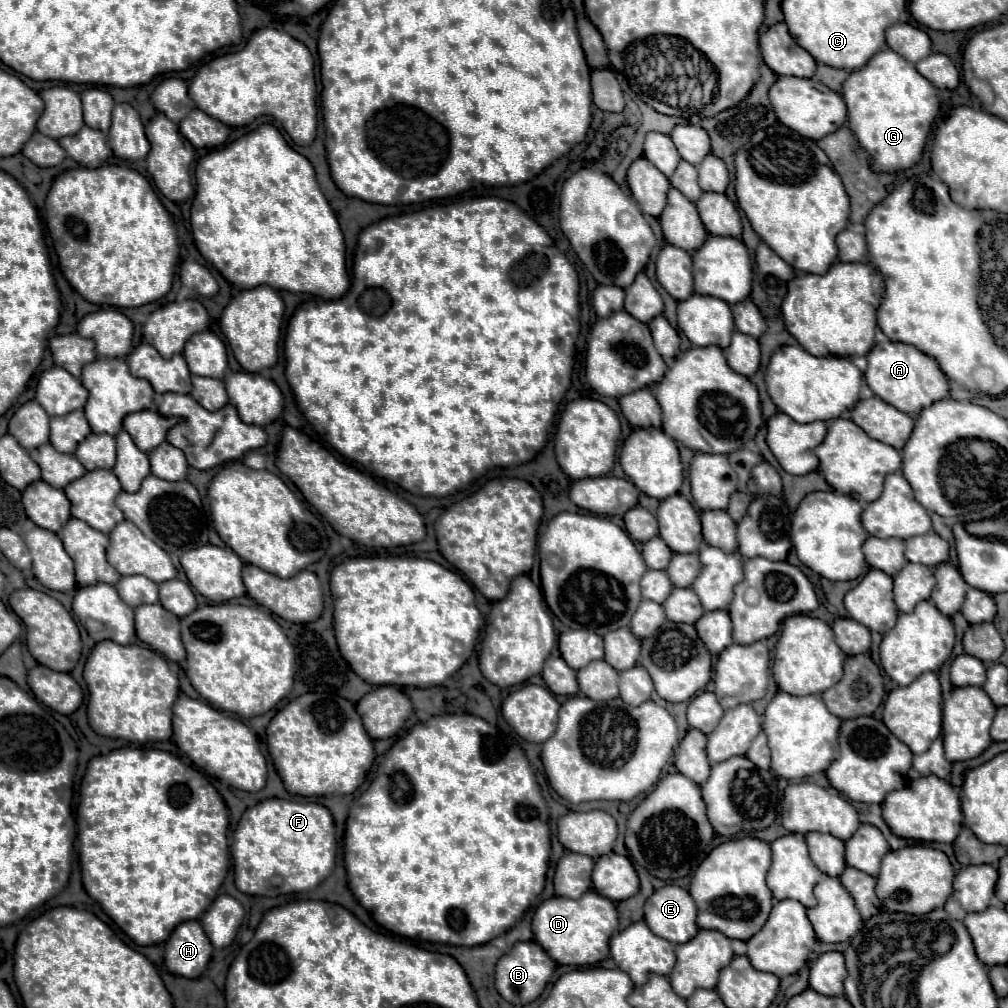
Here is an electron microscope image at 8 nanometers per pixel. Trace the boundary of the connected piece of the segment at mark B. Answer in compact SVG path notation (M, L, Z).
M516 942L508 954L504 954L496 964L496 990L500 996L512 1004L530 1004L546 988L556 962L538 946L536 942Z

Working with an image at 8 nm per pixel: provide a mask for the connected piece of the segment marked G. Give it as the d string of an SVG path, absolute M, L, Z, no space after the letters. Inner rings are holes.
M886 48L870 58L864 68L854 70L848 76L842 96L846 102L850 128L858 136L860 146L870 154L874 170L896 172L920 162L940 104L934 84L928 82L912 62Z

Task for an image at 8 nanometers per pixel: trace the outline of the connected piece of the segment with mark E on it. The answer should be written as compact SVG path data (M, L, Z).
M676 884L658 888L646 900L644 920L656 936L674 944L688 942L698 932L694 900L684 888Z

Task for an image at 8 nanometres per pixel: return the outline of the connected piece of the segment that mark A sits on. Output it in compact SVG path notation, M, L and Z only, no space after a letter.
M886 340L876 344L866 358L868 358L868 368L864 372L864 378L870 390L884 402L902 410L904 414L916 416L920 414L922 408L948 398L948 378L940 370L938 362L910 344Z

